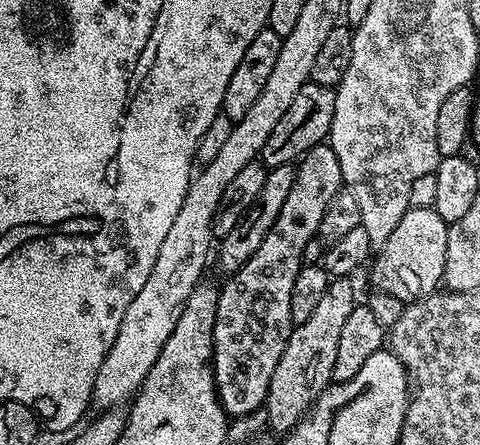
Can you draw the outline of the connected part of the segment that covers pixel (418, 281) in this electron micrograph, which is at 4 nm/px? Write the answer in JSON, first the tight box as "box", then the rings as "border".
{"box":[370,208,448,302],"border":[[[409,208],[402,222],[394,226],[394,234],[386,238],[371,261],[370,269],[372,268],[375,287],[405,302],[423,300],[437,291],[444,278],[448,226],[435,208]]]}

